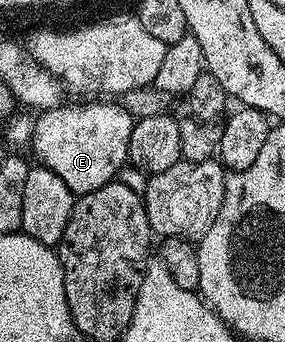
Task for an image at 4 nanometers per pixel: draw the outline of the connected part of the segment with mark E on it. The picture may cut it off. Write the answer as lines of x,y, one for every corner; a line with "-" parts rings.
93,99
90,105
68,105
62,103
53,109
44,110
41,118
33,121
33,135
31,146
33,153
38,157
44,168
55,171
63,183
74,195
90,193
99,187
108,185
110,181
118,176
117,173
125,165
125,160
130,160
129,140
133,130
134,116
125,110
124,104
112,105
109,99

